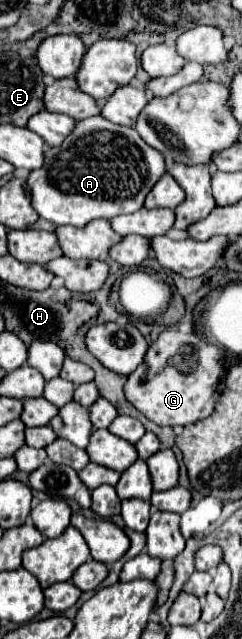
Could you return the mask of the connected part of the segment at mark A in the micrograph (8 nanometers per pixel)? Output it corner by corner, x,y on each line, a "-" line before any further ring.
97,114
95,118
85,118
83,122
77,120
75,130
63,140
61,146
47,148
43,166
39,170
31,170
27,178
27,186
31,190
31,206
41,218
51,220
57,226
71,224
81,228
95,218
109,220
119,214
137,212
143,206
143,200
149,194
149,190
163,174
165,174
163,156
155,152
151,146
147,146
133,128
113,124
105,120
101,114

